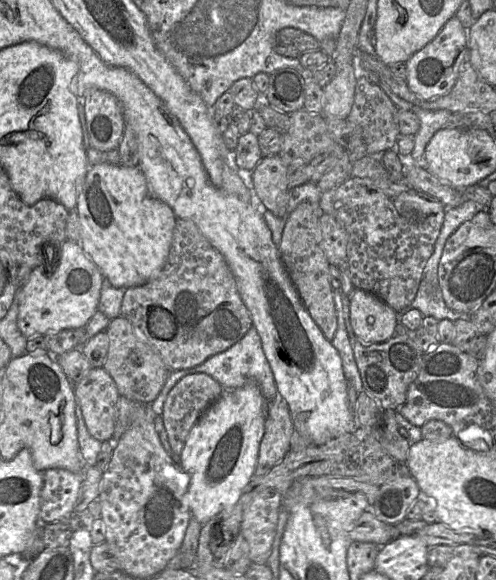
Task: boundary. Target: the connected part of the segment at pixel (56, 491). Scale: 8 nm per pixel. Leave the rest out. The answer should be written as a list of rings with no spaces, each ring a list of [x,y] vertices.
[[[57,468],[44,471],[39,521],[60,522],[75,515],[74,505],[82,481],[83,473]]]

